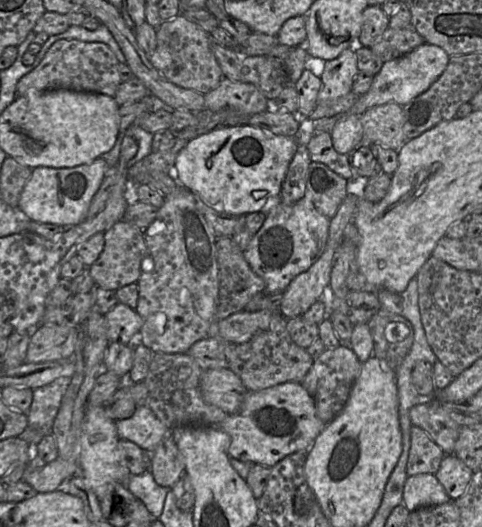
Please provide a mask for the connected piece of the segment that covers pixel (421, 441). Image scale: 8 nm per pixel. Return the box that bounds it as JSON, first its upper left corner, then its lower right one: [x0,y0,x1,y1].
[407,427,445,475]

